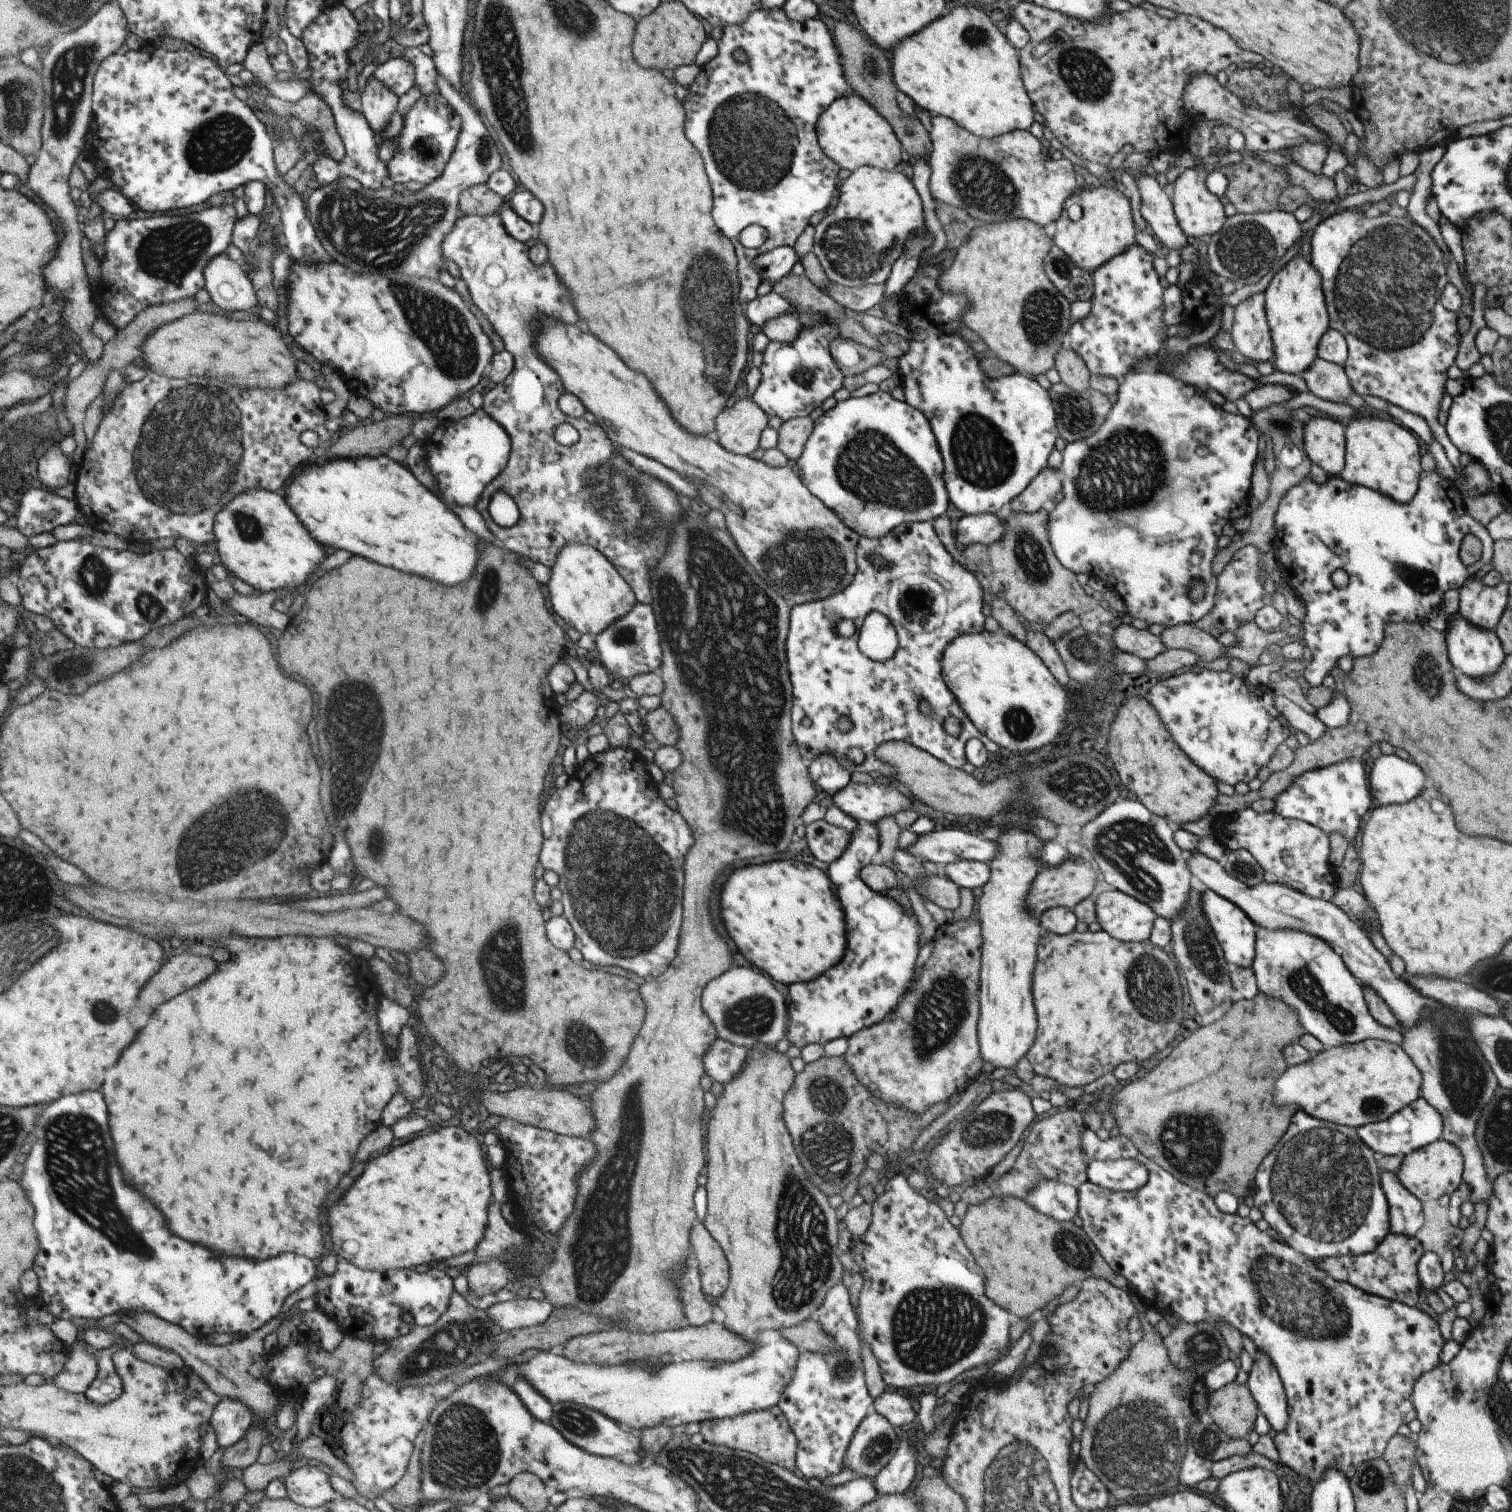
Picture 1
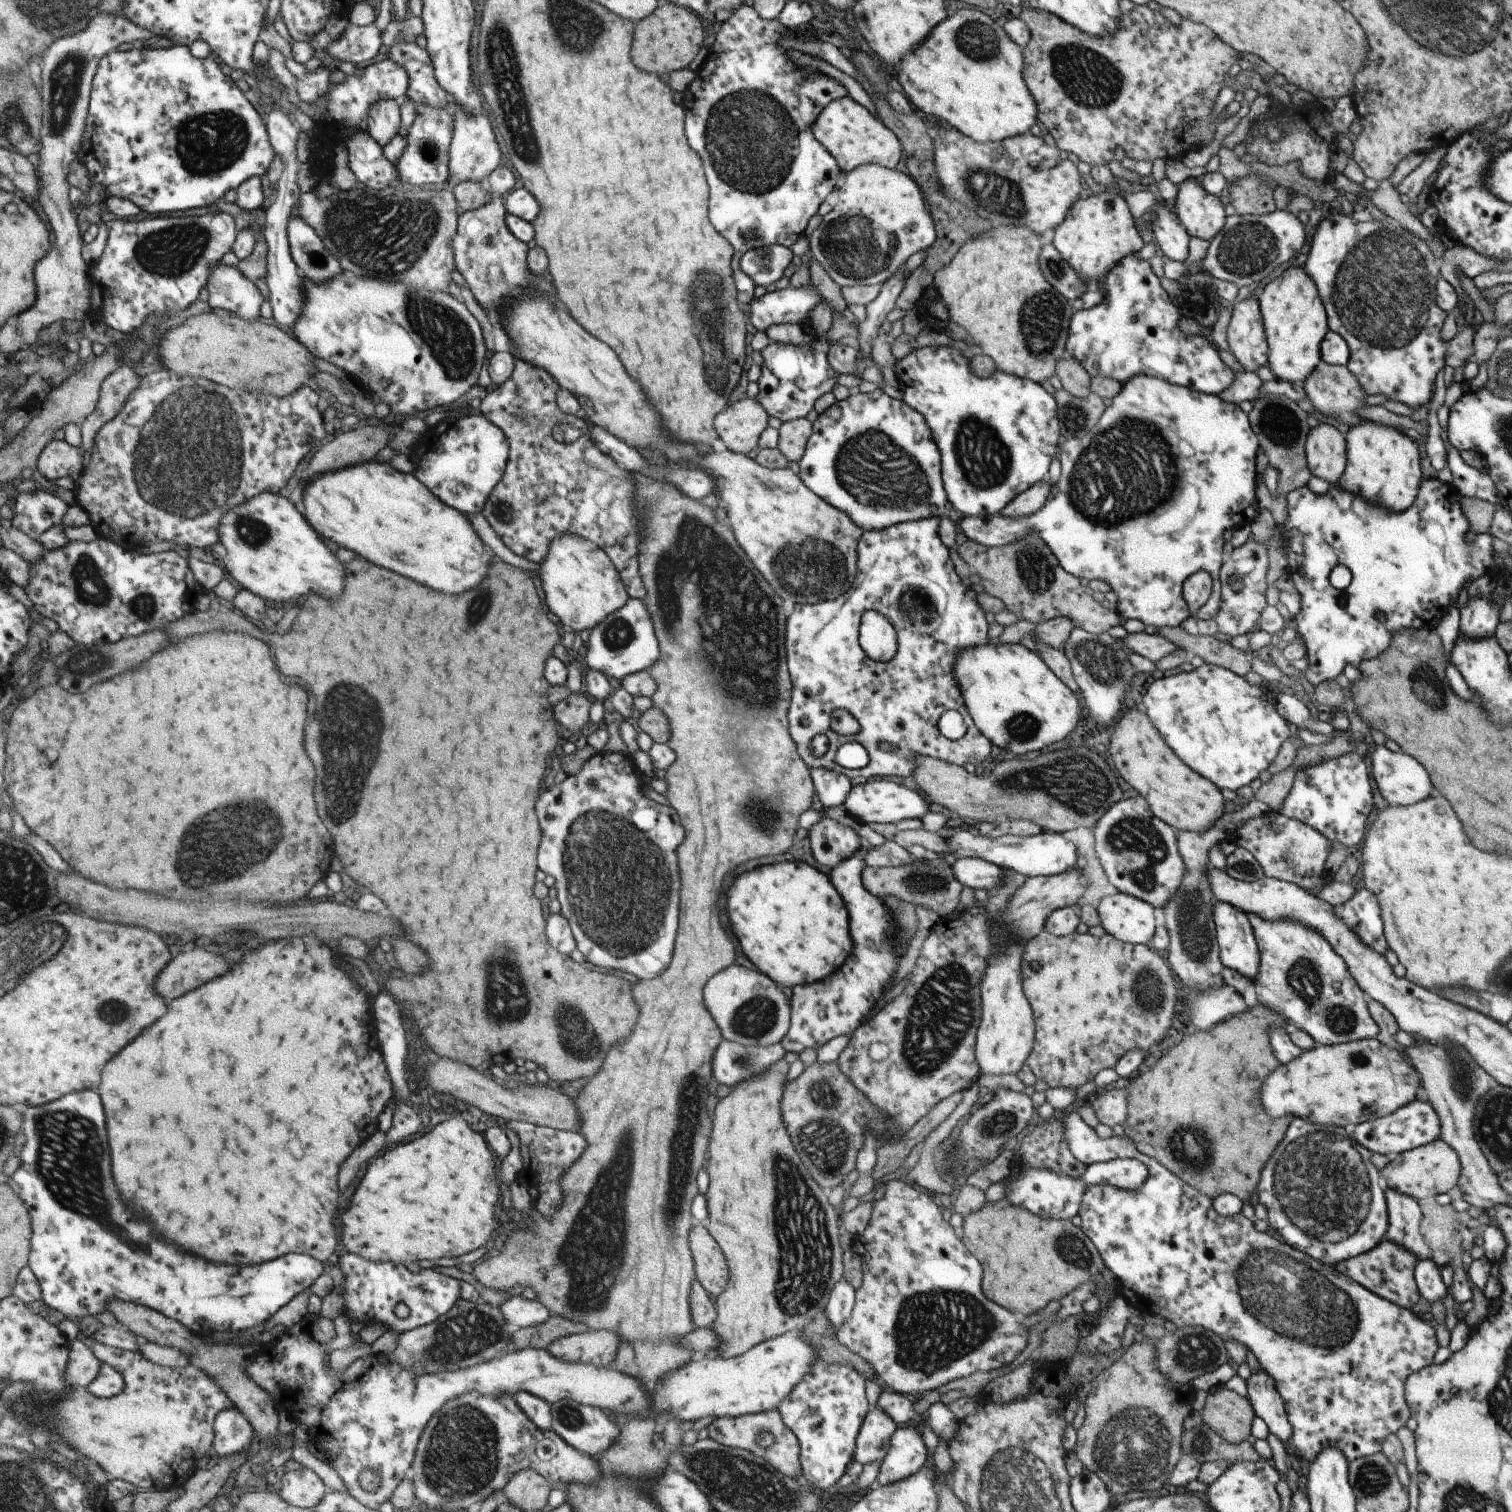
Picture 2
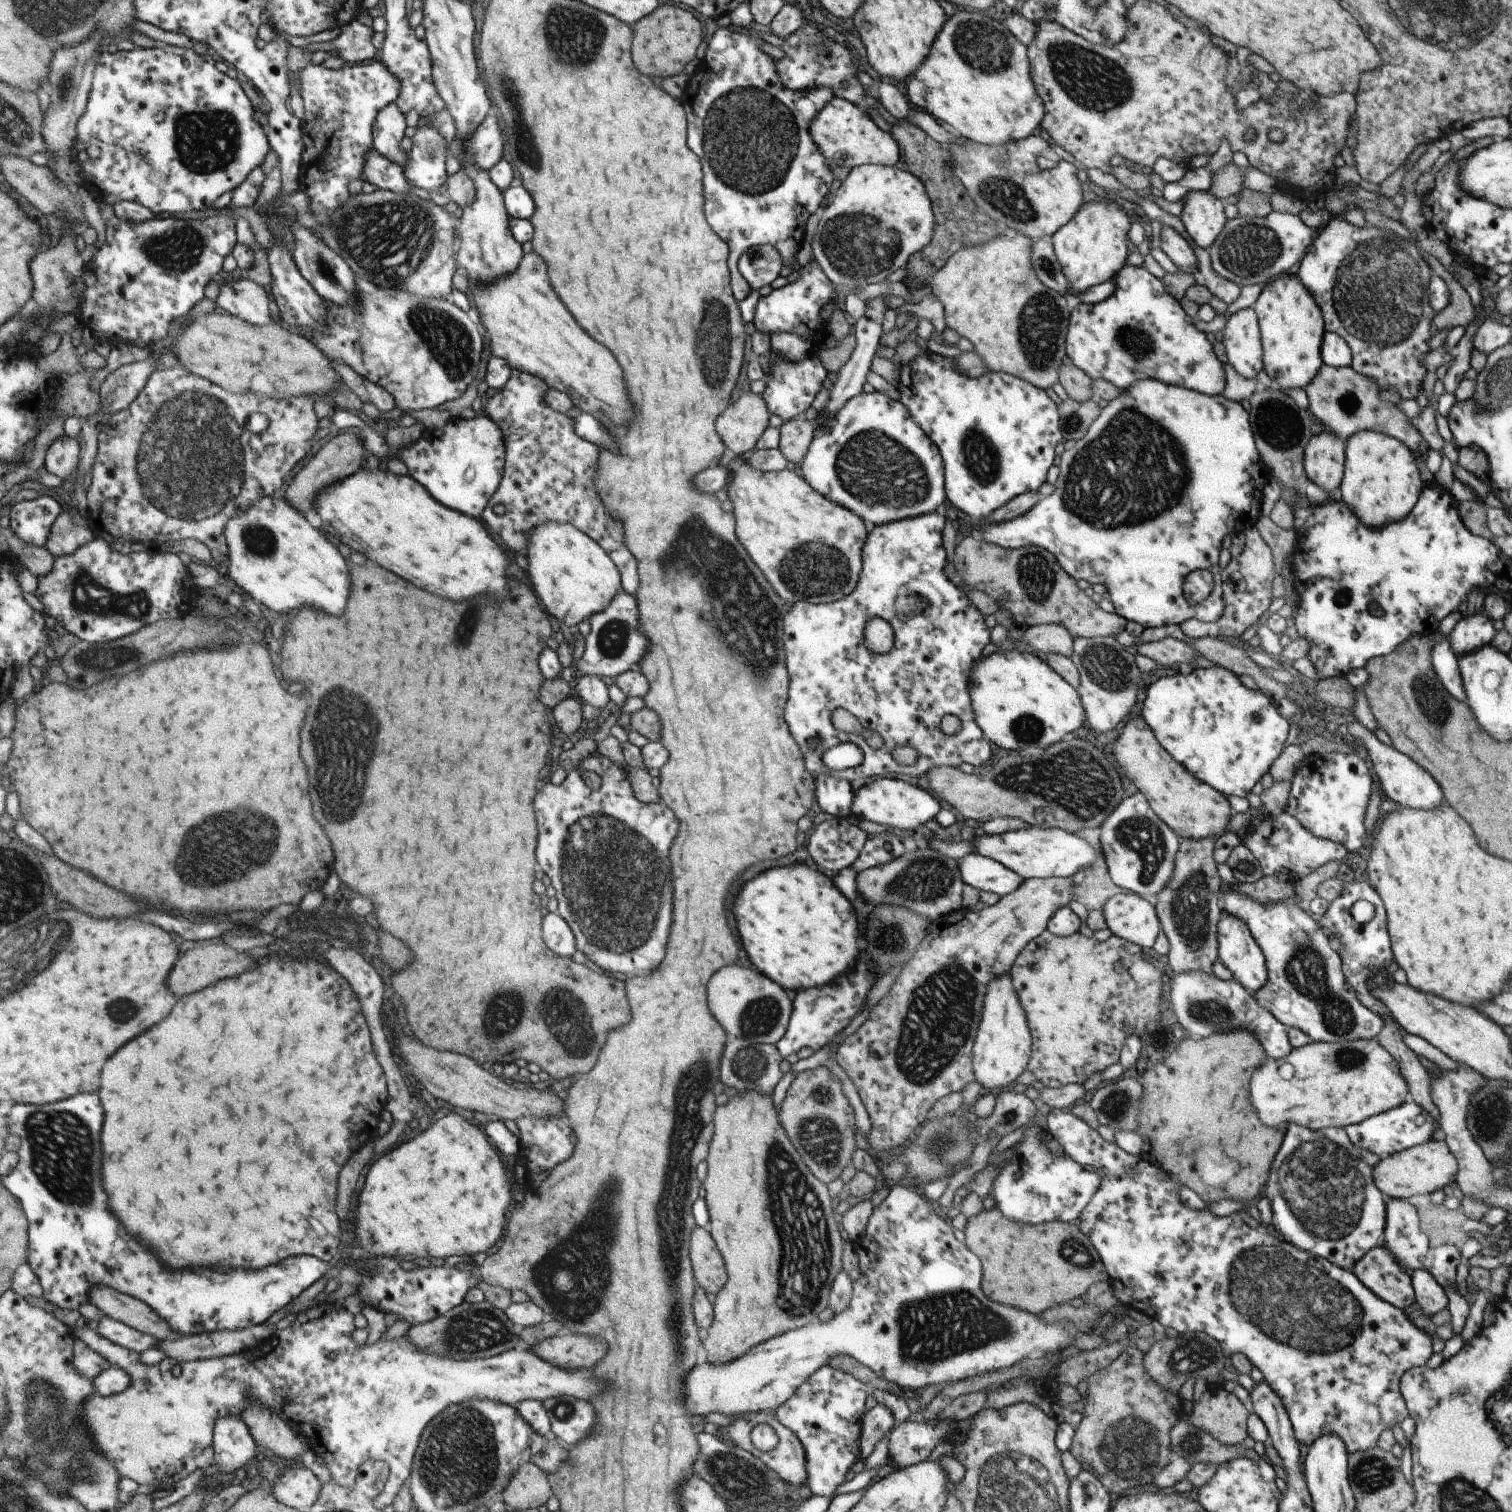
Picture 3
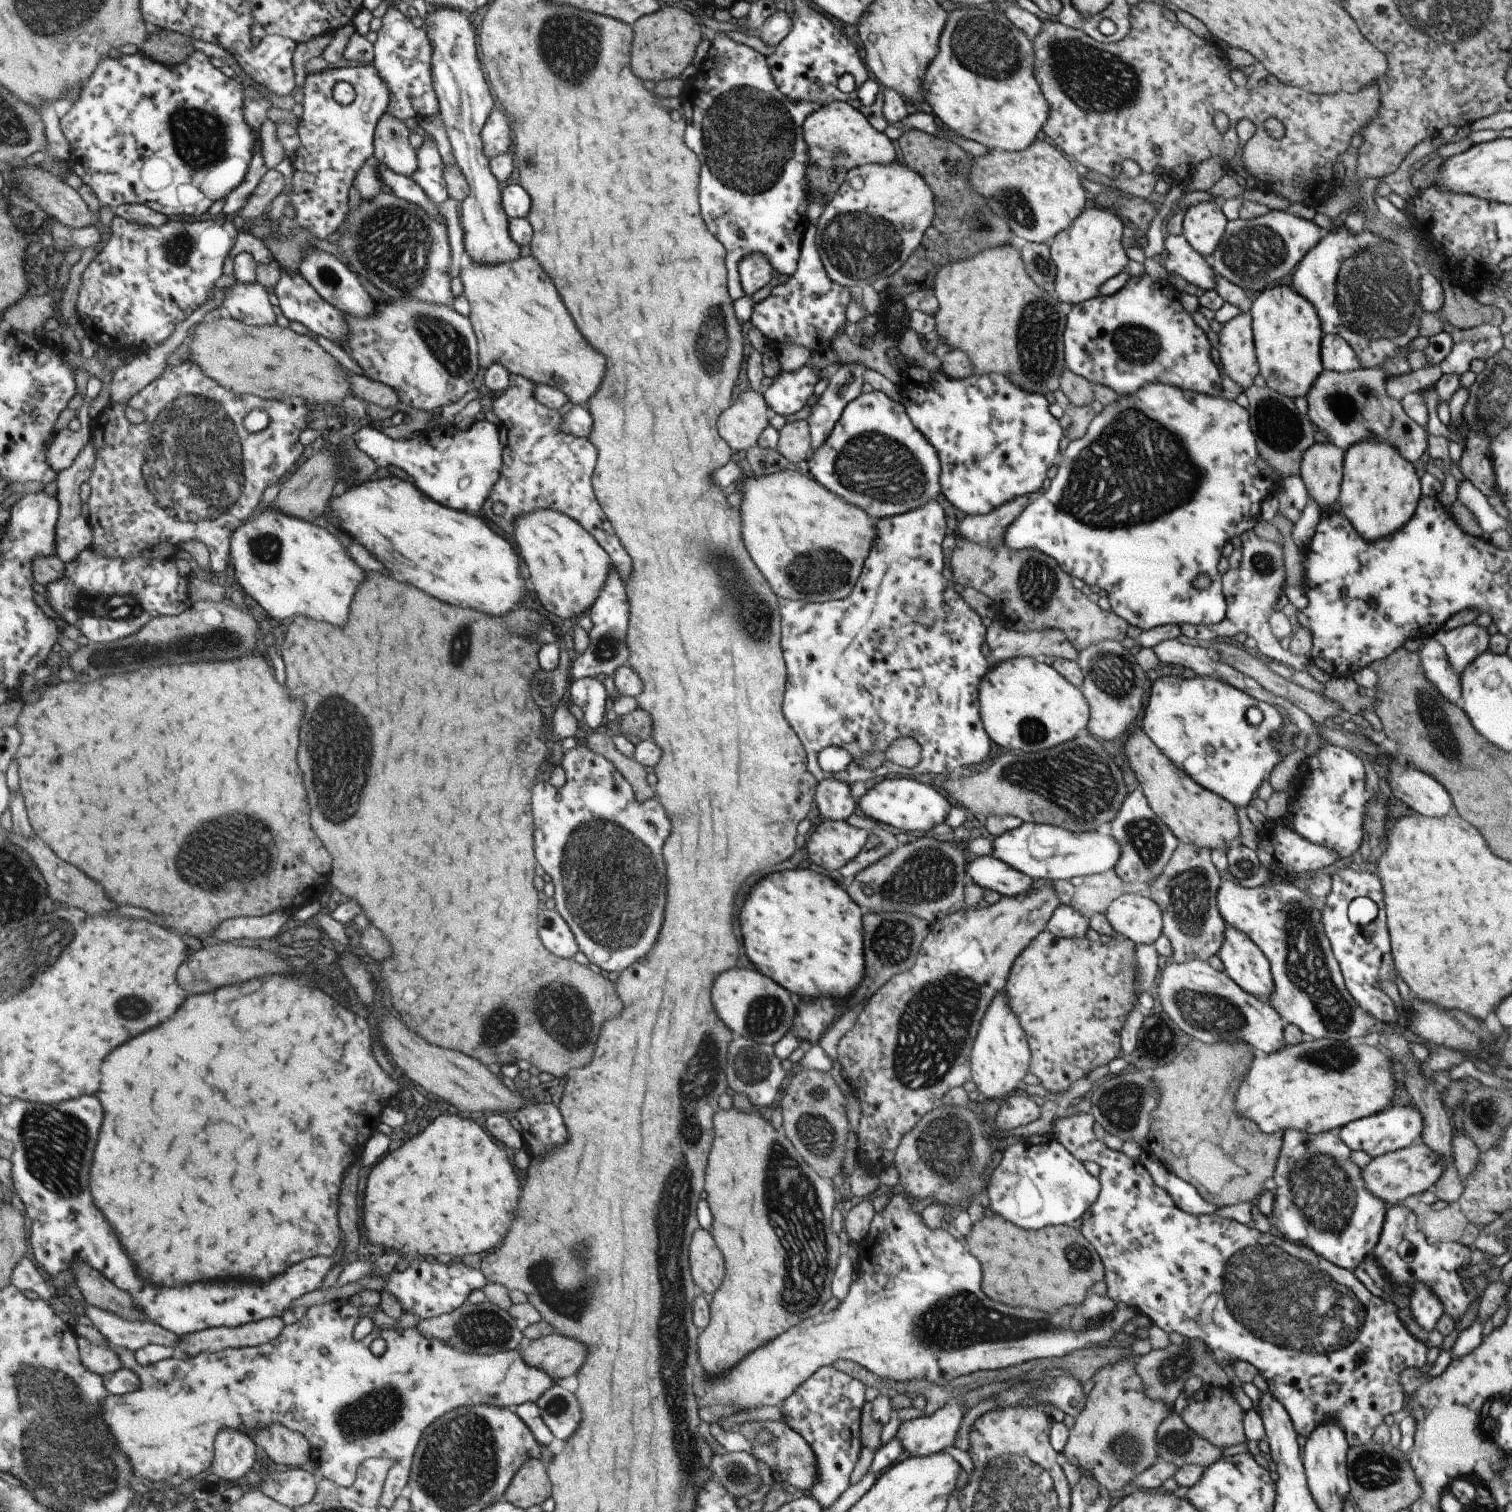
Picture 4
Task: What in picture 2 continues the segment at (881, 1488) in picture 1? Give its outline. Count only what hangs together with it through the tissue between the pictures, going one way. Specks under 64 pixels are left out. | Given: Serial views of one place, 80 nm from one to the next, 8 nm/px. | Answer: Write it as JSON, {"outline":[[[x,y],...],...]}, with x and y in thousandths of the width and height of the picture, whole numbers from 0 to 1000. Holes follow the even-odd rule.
{"outline":[[[596,943],[589,950],[588,958],[581,968],[579,979],[587,982],[603,976],[610,970],[612,958],[604,943]]]}

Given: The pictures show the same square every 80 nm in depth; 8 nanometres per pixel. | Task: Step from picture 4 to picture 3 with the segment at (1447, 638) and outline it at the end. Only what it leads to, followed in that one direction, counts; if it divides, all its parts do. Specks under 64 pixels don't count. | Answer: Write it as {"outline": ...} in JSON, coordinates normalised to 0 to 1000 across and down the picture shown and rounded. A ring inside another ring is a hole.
{"outline":[[[981,401],[974,406],[966,407],[958,421],[962,434],[986,426],[989,418],[987,413],[987,411],[982,405]]]}

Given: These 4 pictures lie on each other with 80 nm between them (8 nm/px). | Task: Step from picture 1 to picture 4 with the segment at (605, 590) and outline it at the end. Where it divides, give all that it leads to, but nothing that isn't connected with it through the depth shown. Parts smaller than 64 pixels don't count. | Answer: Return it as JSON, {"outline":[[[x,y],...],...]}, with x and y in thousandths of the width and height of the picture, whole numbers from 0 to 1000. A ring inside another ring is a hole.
{"outline":[[[358,337],[348,339],[341,345],[339,356],[349,376],[353,390],[364,407],[381,411],[384,406],[391,403],[396,397],[404,372],[382,345],[368,338]]]}

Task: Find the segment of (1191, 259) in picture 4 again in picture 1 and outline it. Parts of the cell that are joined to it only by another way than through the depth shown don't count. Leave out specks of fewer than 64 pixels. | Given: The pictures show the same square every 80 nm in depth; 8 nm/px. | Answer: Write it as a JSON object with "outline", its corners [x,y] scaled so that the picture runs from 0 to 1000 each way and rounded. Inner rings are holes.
{"outline":[[[757,113],[747,114],[747,116],[750,118],[752,126],[753,126],[753,139],[756,146],[758,147],[759,152],[762,156],[764,156],[771,164],[773,165],[773,167],[770,171],[772,177],[778,177],[780,173],[781,173],[779,165],[787,159],[782,155],[782,153],[778,148],[772,126],[767,124],[767,122],[764,120],[764,117],[758,115]]]}

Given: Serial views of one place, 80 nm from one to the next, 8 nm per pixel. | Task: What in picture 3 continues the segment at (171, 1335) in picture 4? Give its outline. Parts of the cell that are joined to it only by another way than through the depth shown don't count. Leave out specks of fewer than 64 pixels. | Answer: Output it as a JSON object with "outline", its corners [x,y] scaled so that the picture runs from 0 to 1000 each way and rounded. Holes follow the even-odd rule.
{"outline":[[[68,870],[65,873],[65,882],[81,892],[95,896],[97,892],[104,890],[106,888],[104,884],[93,881],[81,874],[76,873],[75,871]]]}

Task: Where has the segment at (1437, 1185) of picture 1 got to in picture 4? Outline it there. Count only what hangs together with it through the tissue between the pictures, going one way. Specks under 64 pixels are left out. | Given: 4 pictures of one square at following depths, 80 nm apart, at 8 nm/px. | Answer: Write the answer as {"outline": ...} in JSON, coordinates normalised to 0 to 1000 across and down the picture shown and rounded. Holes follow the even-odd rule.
{"outline":[[[942,756],[932,758],[908,765],[900,774],[903,786],[912,792],[917,798],[925,796],[931,791],[940,790],[952,780],[956,770],[952,763],[948,762]]]}

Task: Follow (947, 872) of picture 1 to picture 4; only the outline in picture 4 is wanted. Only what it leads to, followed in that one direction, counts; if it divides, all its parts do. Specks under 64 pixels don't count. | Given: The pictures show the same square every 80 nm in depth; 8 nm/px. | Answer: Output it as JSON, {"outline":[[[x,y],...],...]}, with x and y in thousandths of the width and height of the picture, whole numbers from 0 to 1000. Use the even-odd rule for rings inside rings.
{"outline":[[[649,565],[639,571],[639,581],[647,587],[657,589],[661,593],[674,593],[683,583],[655,565]]]}

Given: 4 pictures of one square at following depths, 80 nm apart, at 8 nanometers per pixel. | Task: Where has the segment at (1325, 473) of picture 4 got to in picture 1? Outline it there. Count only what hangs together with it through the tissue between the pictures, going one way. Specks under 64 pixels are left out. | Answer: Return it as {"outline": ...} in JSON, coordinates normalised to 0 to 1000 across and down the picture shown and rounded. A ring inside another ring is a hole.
{"outline":[[[867,276],[864,280],[861,280],[861,290],[863,300],[868,307],[870,307],[876,311],[878,315],[885,315],[889,308],[889,283],[886,278],[874,276]]]}

